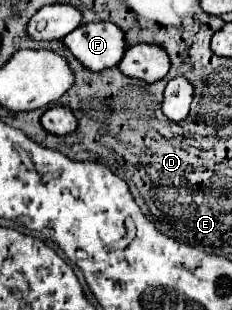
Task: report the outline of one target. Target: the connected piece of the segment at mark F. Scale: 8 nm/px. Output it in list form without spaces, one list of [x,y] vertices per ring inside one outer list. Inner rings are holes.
[[[108,21],[84,23],[68,33],[62,43],[90,71],[102,71],[118,65],[126,49],[124,33]]]

